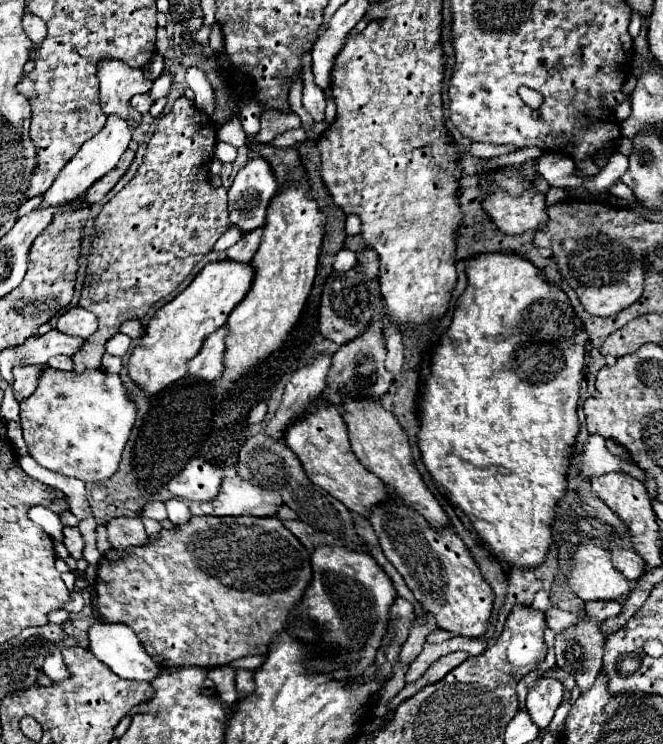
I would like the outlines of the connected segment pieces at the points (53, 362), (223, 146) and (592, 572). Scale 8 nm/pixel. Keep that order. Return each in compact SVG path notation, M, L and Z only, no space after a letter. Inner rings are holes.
M57 355L57 357L49 359L49 367L61 369L61 371L73 371L73 359L67 355Z
M221 141L217 143L217 147L215 147L215 157L221 159L223 163L235 161L235 155L237 155L237 151L235 151L233 145L227 145L227 143L221 143Z
M579 545L569 583L583 601L619 601L631 593L629 581L615 569L609 551L595 545Z

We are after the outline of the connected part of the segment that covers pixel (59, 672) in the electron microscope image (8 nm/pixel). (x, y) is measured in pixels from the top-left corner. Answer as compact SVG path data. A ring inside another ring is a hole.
M53 651L53 655L49 655L49 659L45 659L45 665L43 665L43 671L45 675L53 681L53 683L61 683L65 679L69 679L69 669L65 667L63 659L61 659L61 651Z

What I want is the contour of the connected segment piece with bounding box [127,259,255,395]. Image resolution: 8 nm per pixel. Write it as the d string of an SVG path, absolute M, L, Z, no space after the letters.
M233 259L213 261L203 267L203 271L191 281L191 285L181 291L173 301L155 311L147 323L147 335L141 345L135 347L129 359L129 375L141 385L147 395L155 395L169 383L185 377L187 361L199 353L203 341L227 323L229 313L245 299L253 285L255 267L249 263L239 263Z

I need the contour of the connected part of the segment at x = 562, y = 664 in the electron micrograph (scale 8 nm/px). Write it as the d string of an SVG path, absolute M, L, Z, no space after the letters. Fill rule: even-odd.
M583 615L581 623L569 627L555 637L557 667L571 673L577 681L579 691L587 691L601 671L601 647L605 643L601 627L587 621Z

